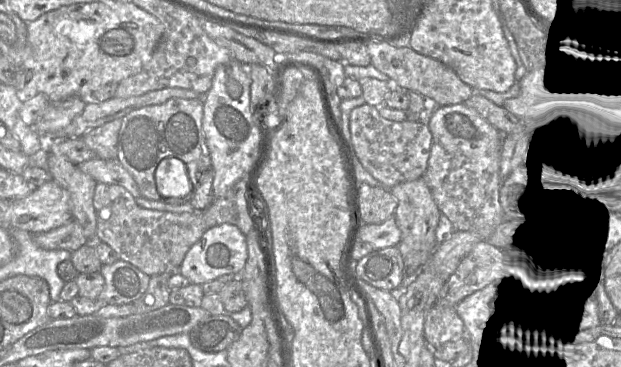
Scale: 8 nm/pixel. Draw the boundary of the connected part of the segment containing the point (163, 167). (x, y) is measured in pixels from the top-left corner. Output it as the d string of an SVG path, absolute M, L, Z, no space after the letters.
M165 158L155 170L156 189L162 197L184 198L192 192L187 167L177 158Z

